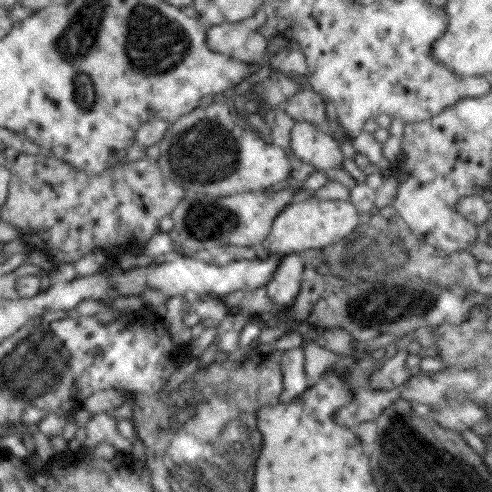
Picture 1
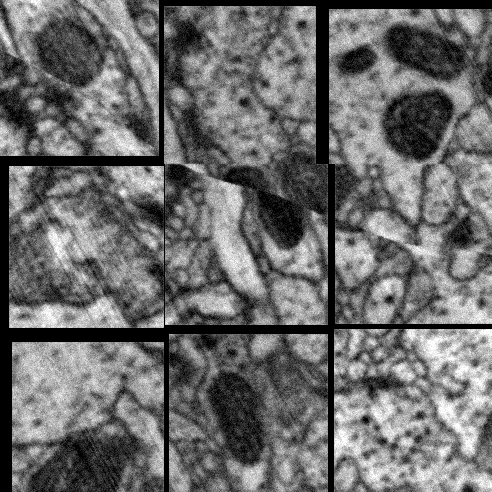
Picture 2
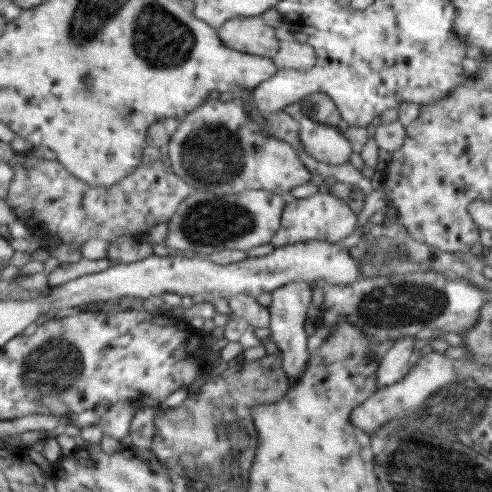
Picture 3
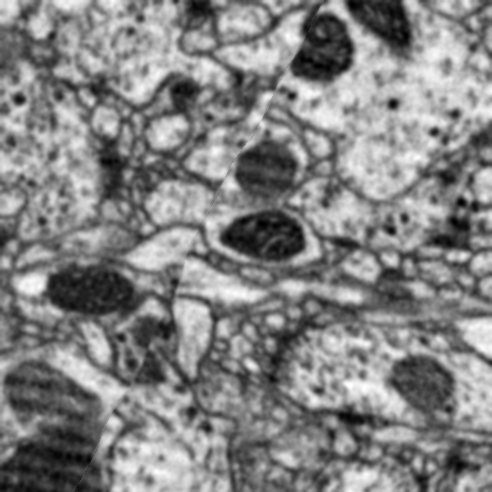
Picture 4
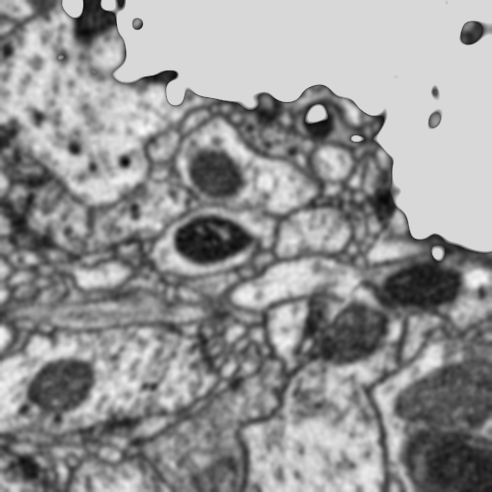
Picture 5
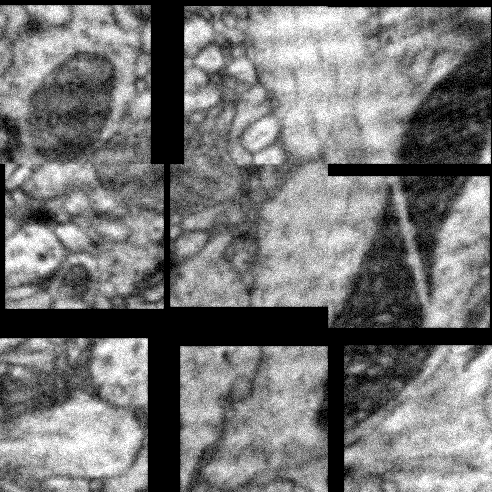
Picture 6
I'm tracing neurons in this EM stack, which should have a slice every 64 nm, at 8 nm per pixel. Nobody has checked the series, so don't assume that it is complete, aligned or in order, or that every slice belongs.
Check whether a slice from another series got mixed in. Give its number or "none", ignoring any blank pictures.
6

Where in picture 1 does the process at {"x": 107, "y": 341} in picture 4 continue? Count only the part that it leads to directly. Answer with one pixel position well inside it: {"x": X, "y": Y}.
{"x": 394, "y": 372}

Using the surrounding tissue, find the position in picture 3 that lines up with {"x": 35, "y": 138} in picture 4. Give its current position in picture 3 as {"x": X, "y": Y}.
{"x": 464, "y": 151}

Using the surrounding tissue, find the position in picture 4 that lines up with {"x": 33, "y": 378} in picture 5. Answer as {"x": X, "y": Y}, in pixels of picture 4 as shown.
{"x": 444, "y": 374}

